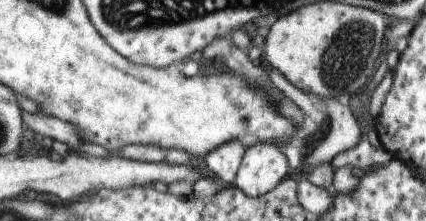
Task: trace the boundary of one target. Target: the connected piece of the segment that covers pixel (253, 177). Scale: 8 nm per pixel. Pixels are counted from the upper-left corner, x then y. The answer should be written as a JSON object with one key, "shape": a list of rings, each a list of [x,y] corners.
{"shape":[[[271,141],[257,143],[246,150],[235,186],[250,197],[261,197],[276,189],[292,170],[277,144]]]}

